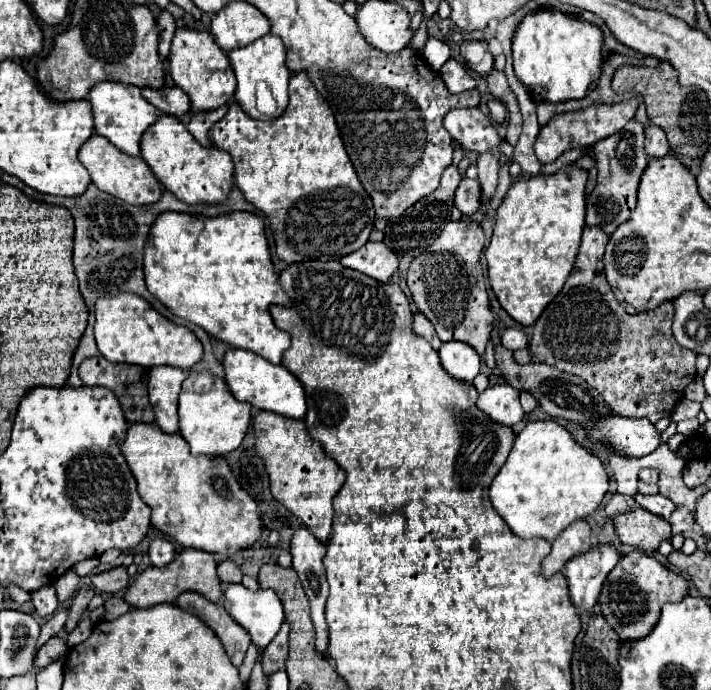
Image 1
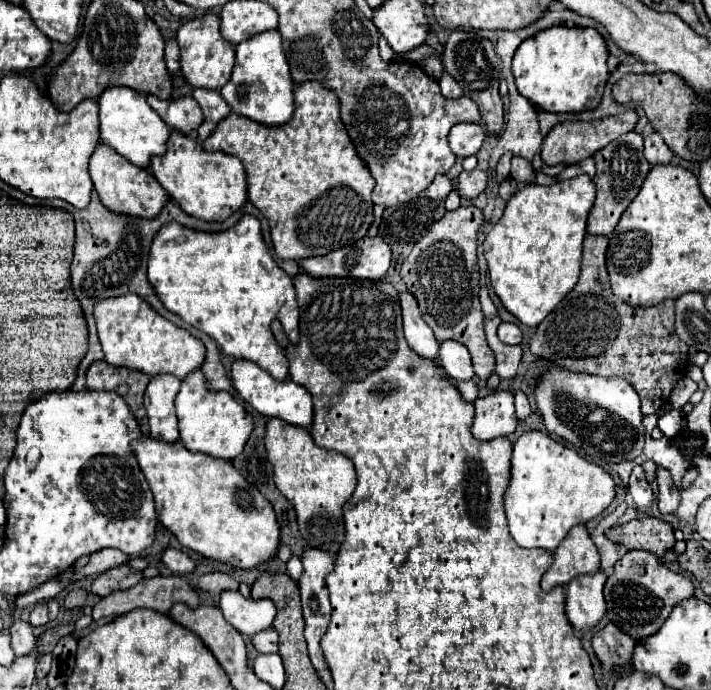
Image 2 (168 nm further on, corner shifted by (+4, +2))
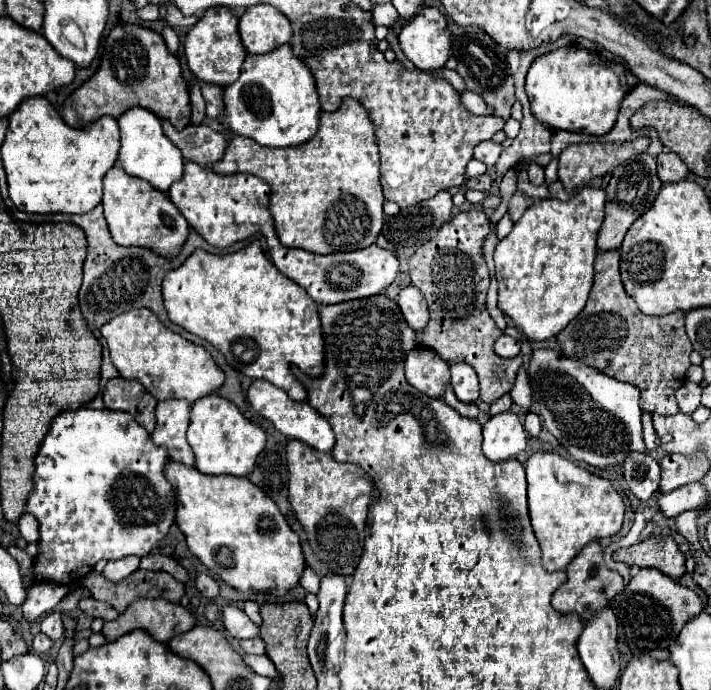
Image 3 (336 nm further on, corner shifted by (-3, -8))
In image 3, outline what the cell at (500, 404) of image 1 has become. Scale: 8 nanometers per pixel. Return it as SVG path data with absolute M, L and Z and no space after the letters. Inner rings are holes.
M513 412L495 414L483 426L483 454L493 462L515 458L521 450L525 450L525 444L527 434L519 416Z

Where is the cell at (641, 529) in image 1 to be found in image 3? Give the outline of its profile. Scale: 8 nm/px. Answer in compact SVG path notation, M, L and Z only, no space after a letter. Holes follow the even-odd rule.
M667 534L649 536L635 546L619 548L613 552L613 560L639 568L657 568L671 578L679 578L685 572L685 556L677 542Z

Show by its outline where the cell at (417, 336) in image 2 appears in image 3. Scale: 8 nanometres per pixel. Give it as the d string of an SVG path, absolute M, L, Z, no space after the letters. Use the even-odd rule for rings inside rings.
M407 286L399 292L399 296L395 298L407 324L415 330L415 332L423 332L425 324L429 322L429 312L427 312L427 302L423 298L423 294L415 288L415 286Z

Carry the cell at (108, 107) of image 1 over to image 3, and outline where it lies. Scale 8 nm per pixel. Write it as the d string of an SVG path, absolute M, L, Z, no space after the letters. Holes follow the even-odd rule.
M131 108L117 118L121 132L121 148L119 148L119 164L121 168L137 178L147 180L157 190L167 192L169 186L183 176L183 156L181 150L163 134L161 122L147 108Z

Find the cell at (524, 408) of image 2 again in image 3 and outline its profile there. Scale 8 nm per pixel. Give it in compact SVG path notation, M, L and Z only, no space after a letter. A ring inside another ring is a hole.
M527 412L527 418L525 418L523 426L525 426L525 432L529 436L539 436L539 430L541 430L541 418L539 418L539 414Z

